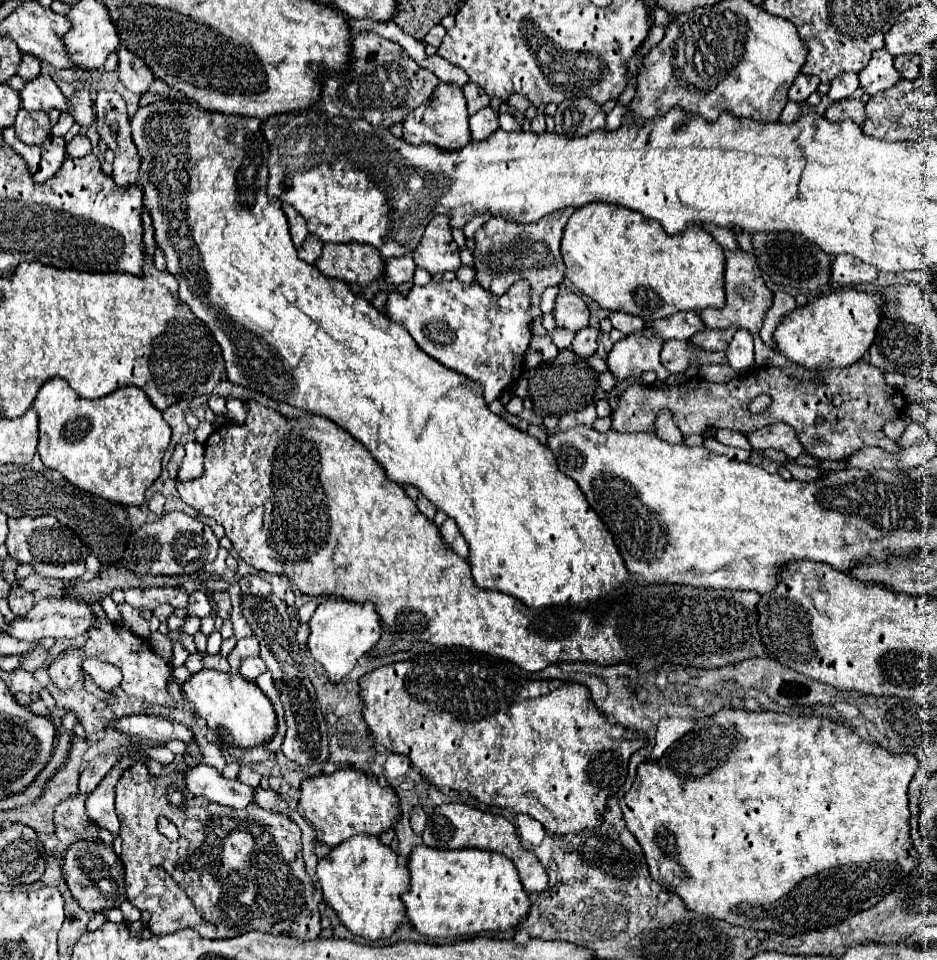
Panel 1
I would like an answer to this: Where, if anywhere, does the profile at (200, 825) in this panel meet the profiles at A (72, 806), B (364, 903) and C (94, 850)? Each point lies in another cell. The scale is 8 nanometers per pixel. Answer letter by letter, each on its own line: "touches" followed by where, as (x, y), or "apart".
A: apart
B: touches (321, 892)
C: touches (124, 878)

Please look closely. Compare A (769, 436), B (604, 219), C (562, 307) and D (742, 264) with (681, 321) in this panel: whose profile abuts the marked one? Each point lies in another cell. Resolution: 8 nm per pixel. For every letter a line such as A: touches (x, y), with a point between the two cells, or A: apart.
A: apart
B: touches (675, 313)
C: apart
D: touches (702, 319)

